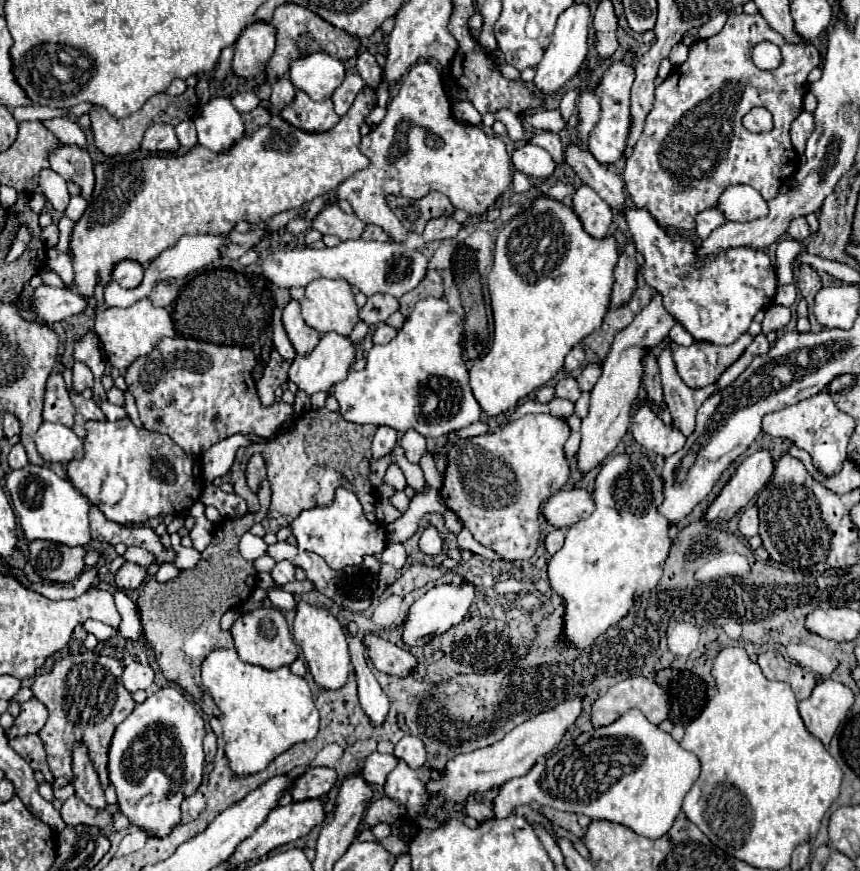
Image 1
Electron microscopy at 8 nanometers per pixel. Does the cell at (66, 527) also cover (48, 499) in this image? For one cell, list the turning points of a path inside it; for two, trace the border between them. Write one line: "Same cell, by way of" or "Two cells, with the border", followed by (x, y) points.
Same cell, by way of (63, 514)

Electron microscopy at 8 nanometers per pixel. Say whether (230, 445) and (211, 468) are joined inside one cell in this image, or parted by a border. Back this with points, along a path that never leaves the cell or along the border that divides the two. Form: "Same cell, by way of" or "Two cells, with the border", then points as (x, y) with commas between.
Same cell, by way of (225, 459)

